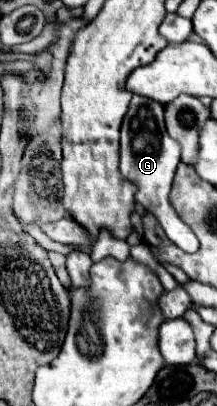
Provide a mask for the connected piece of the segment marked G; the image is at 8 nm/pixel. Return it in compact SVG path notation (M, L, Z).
M135 95L121 123L121 175L133 185L137 185L135 201L143 205L143 209L149 211L161 223L167 237L183 251L195 253L199 249L199 241L195 239L193 231L179 219L169 201L169 191L179 161L181 161L181 149L165 131L163 107L159 103Z

